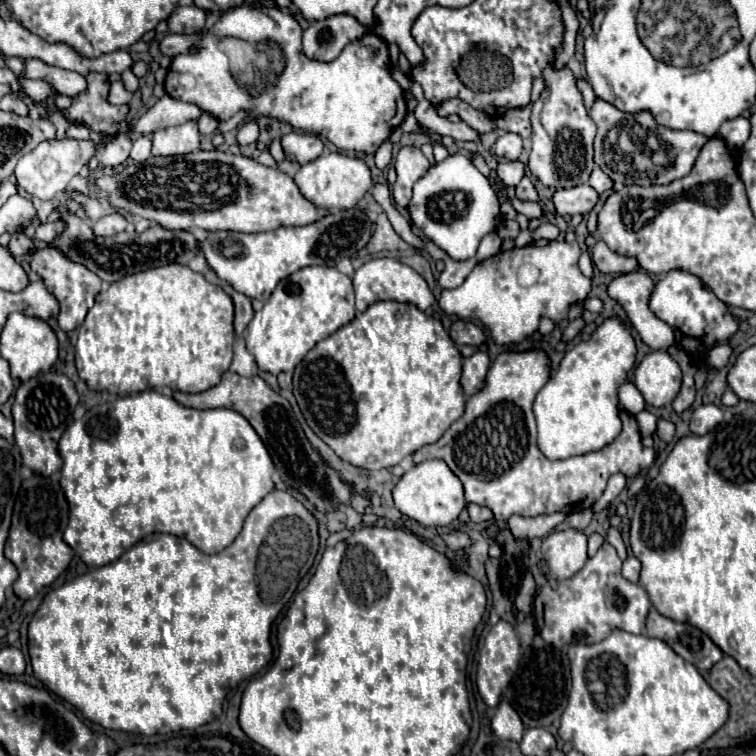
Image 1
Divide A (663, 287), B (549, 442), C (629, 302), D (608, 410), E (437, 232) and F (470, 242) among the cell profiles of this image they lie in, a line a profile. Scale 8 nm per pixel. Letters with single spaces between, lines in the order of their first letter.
A
B D
C
E F

